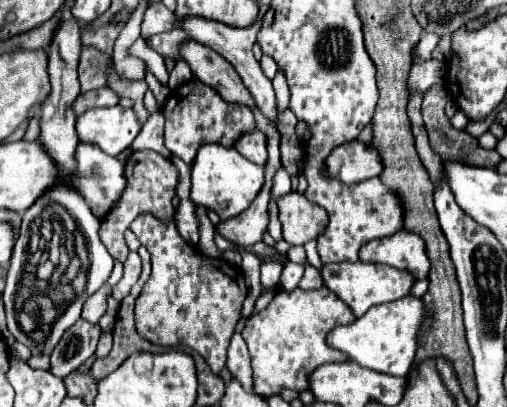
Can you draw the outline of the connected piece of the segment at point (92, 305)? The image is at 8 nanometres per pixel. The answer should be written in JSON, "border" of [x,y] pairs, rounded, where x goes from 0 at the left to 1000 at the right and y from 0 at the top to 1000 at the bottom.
{"border":[[[201,703],[201,713],[193,713],[193,722],[178,727],[166,747],[166,762],[162,762],[162,781],[181,791],[181,796],[193,796],[193,786],[201,781],[201,771],[209,767],[209,722],[213,722],[217,703]]]}

